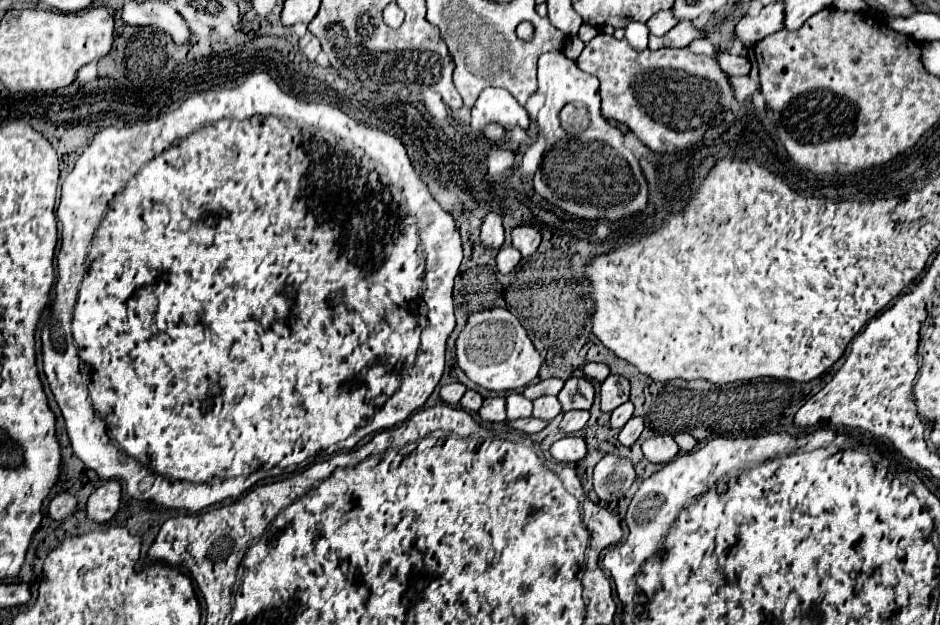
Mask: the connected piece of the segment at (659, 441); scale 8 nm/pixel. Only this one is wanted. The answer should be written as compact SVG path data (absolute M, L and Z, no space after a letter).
M658 435L658 437L650 437L642 443L642 451L644 457L654 463L654 465L664 465L670 459L674 459L678 455L678 445L674 443L674 439L670 435Z

